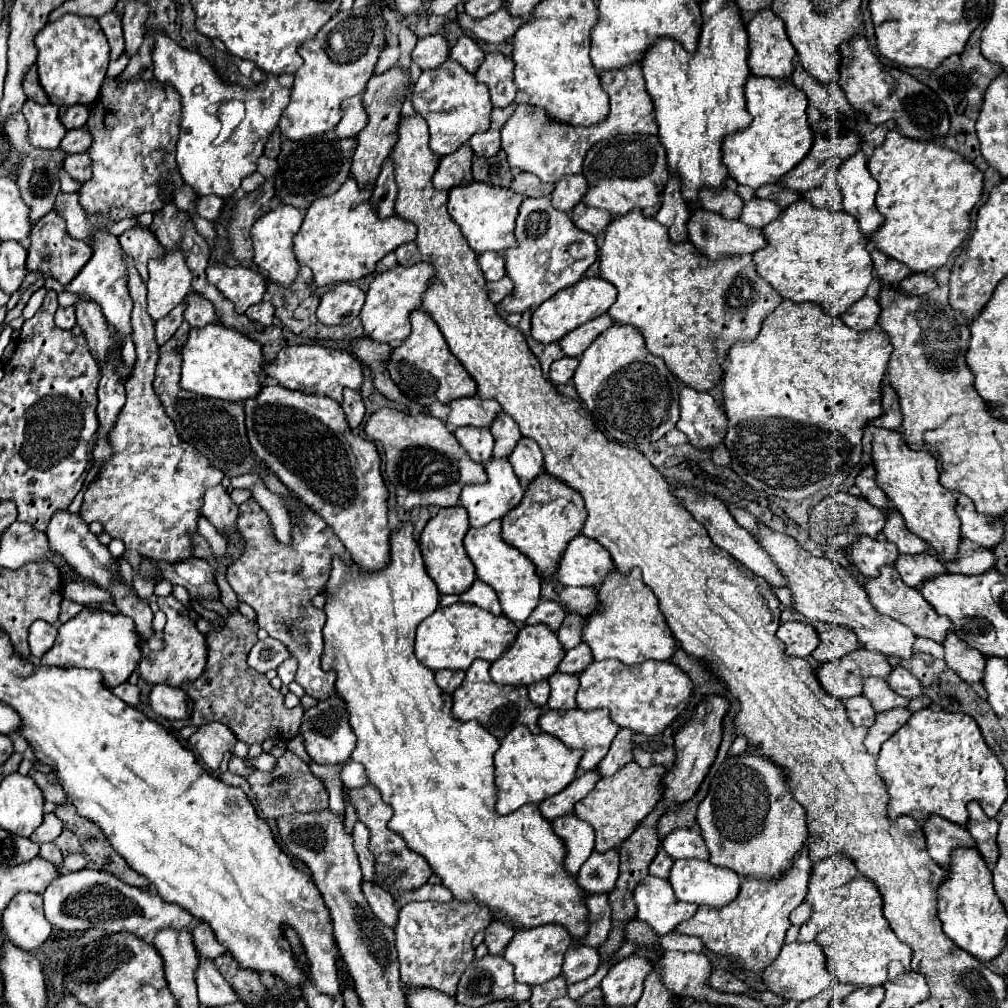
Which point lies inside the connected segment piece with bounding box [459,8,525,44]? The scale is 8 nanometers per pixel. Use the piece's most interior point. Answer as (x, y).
(498, 27)

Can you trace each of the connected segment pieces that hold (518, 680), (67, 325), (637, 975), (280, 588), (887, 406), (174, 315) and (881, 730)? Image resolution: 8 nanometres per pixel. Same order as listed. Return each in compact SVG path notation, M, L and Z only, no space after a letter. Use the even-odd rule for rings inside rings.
M525 624L521 626L521 630L517 632L513 644L501 654L501 658L497 658L491 664L491 678L497 684L511 684L511 686L527 686L529 688L529 698L533 704L537 706L545 706L547 698L549 698L549 682L547 678L557 670L559 662L563 660L565 650L561 648L561 642L557 640L557 634L545 626L545 624ZM537 682L537 684L533 684Z
M59 308L55 314L55 324L63 330L71 330L75 326L75 308Z
M631 954L619 960L607 976L601 980L607 1006L635 1006L643 992L645 976L653 970L649 960L639 954Z
M253 498L241 504L237 528L247 540L247 550L227 570L227 582L235 590L237 598L257 612L257 626L265 628L271 638L283 642L291 656L299 660L295 682L303 686L305 694L313 696L315 700L327 700L335 692L335 674L321 668L321 630L325 624L325 612L311 606L311 598L325 590L325 582L329 580L331 572L331 560L335 556L349 556L335 532L309 508L303 508L303 522L305 528L293 526L293 544L285 546L273 534L269 534L269 516Z
M889 384L883 386L883 410L885 412L877 420L873 420L873 426L887 430L901 430L901 410L897 404L897 394Z
M177 304L165 318L161 318L157 324L155 324L155 338L157 338L157 344L165 344L173 334L175 330L181 326L183 322L183 312L185 312L185 304Z
M895 708L891 712L883 712L883 714L877 714L873 726L869 728L867 736L865 736L865 748L867 752L871 752L873 756L879 754L881 750L881 744L893 736L907 720L911 718L911 712L907 708Z

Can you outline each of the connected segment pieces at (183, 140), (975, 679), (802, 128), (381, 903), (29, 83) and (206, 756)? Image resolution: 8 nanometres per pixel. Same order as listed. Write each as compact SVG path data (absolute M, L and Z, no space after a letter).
M151 30L149 34L155 38L155 78L171 84L181 96L177 168L185 184L201 196L233 196L233 192L241 186L241 180L257 170L257 158L263 154L269 136L279 126L283 110L289 104L291 88L281 86L273 74L267 74L265 80L253 88L225 84L215 74L213 66L197 52L181 48L161 30Z
M953 632L945 638L945 662L949 668L953 668L961 680L967 684L981 684L983 682L983 672L985 672L985 656L959 640Z
M749 76L745 84L747 110L753 116L753 124L747 130L731 134L723 142L723 162L729 174L739 184L759 188L765 184L777 184L785 172L797 166L813 144L813 132L807 122L807 96L793 86L791 80Z
M363 882L363 894L373 910L373 914L389 928L395 928L397 924L397 916L399 916L399 908L393 900L393 896L389 892L385 892L383 888L371 884L371 882Z
M35 64L29 68L29 72L27 72L25 80L23 80L23 90L25 90L25 96L27 96L29 100L35 100L37 104L49 104L49 98L47 98L47 94L43 92L43 88L41 88L41 84L39 84L37 66L35 66Z
M209 722L209 724L201 726L189 738L191 748L201 756L201 760L211 770L219 768L223 756L233 750L235 742L237 742L237 738L233 736L233 732L225 724L221 724L221 722Z

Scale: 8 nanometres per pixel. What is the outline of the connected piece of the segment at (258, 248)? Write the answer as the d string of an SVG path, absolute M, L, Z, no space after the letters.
M281 204L277 210L271 210L265 216L261 216L261 220L257 220L251 228L253 248L255 248L253 262L259 266L259 270L263 270L267 274L267 280L271 280L279 286L291 286L293 280L297 278L299 262L293 252L293 236L299 232L301 222L303 222L303 218L297 208Z

